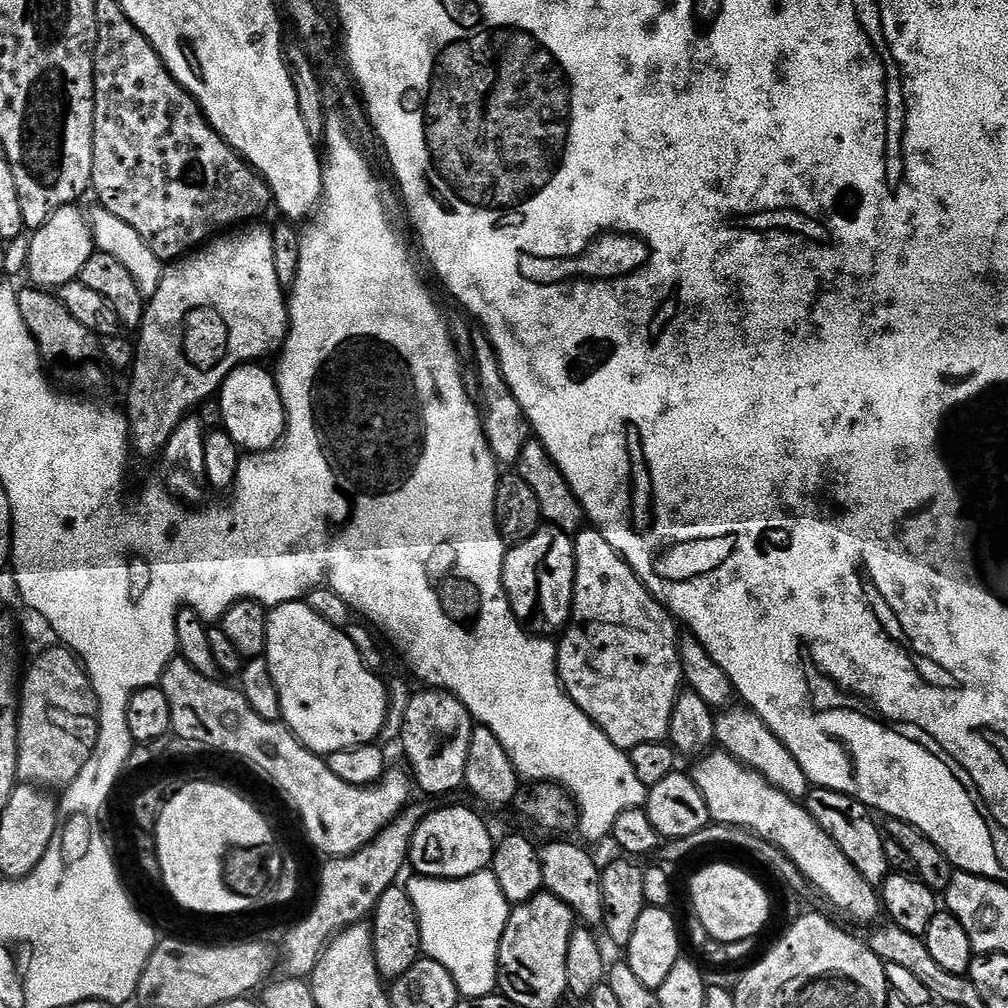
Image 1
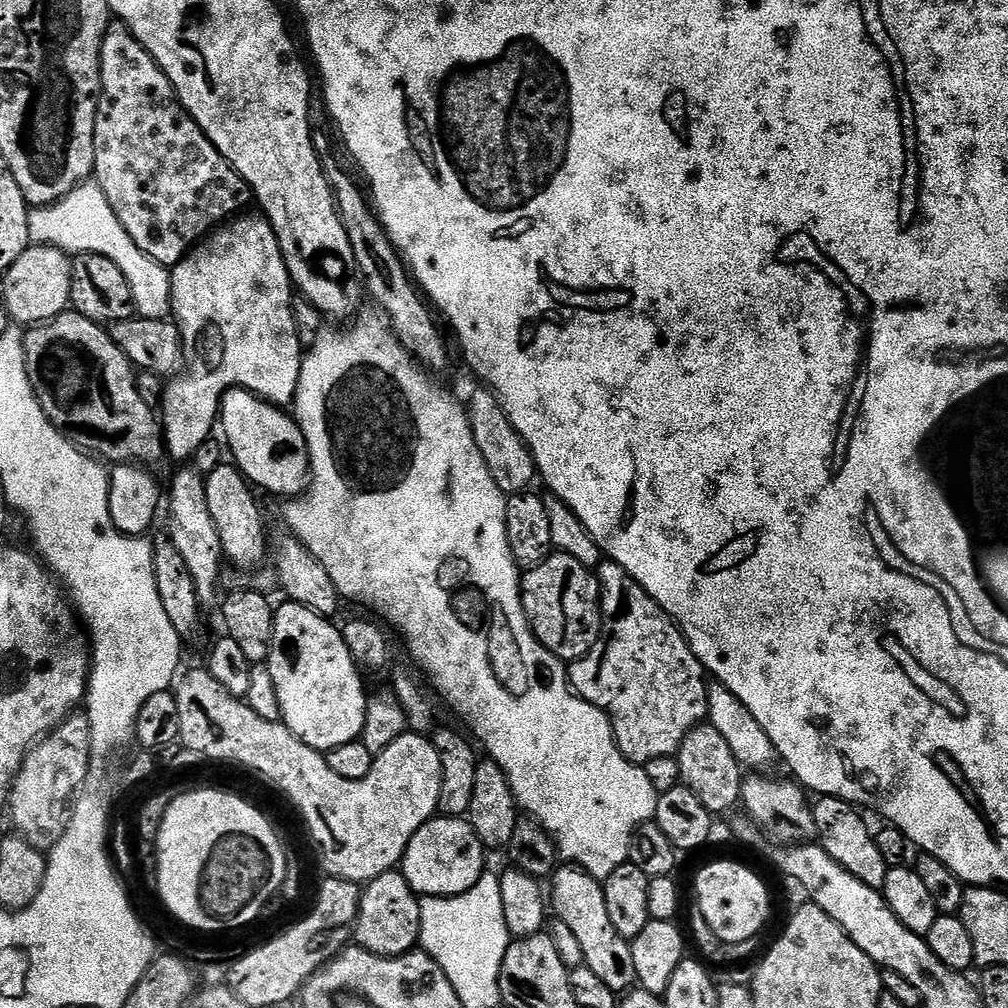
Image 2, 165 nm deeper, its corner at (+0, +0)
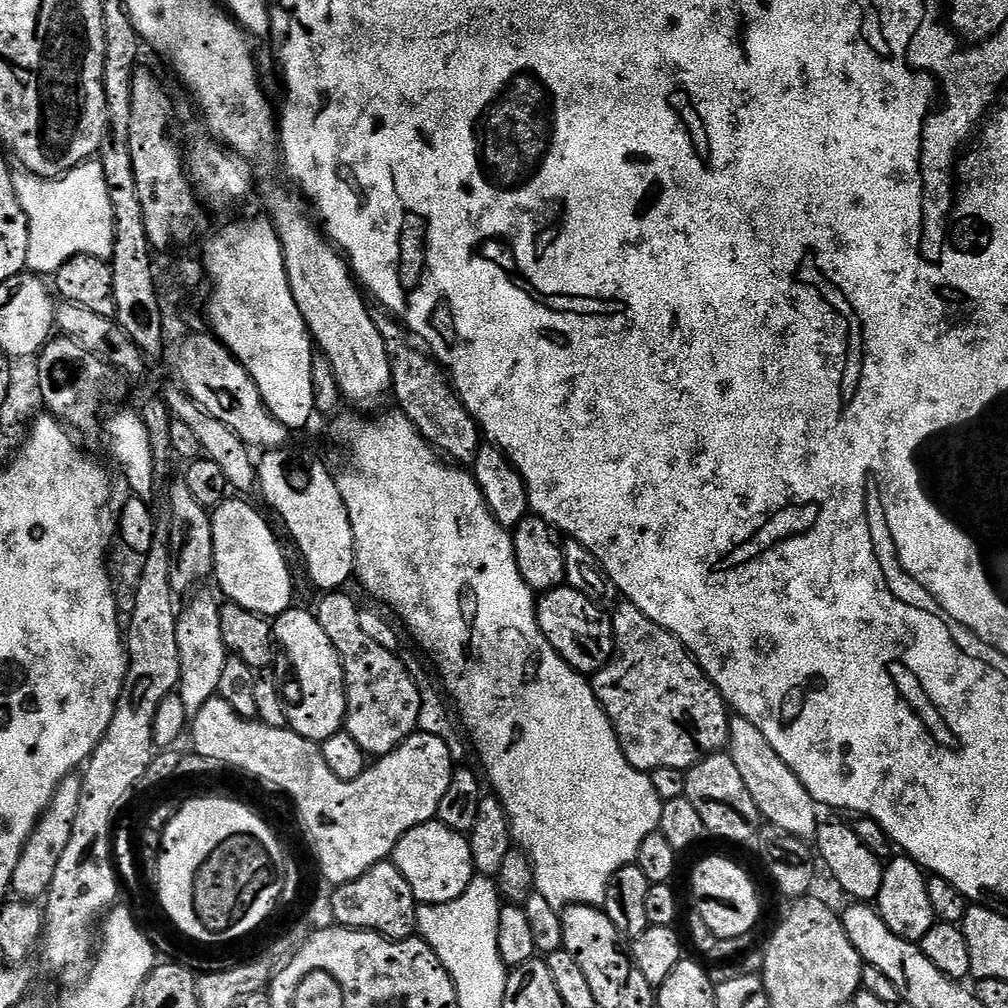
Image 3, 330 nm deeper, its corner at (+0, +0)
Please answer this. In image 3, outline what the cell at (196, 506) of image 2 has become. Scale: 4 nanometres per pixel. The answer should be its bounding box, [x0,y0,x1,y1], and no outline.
[176,591,230,714]

